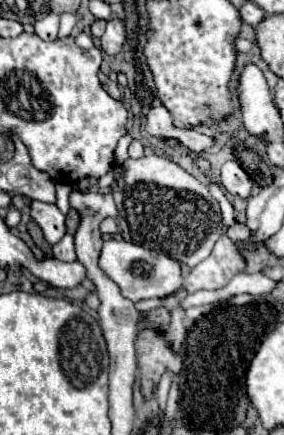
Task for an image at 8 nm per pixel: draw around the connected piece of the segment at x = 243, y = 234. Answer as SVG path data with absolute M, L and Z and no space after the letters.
M239 222L235 226L231 226L231 228L227 228L227 234L229 234L231 240L235 240L239 244L243 244L243 242L247 242L251 238L251 230L245 224L239 224Z

